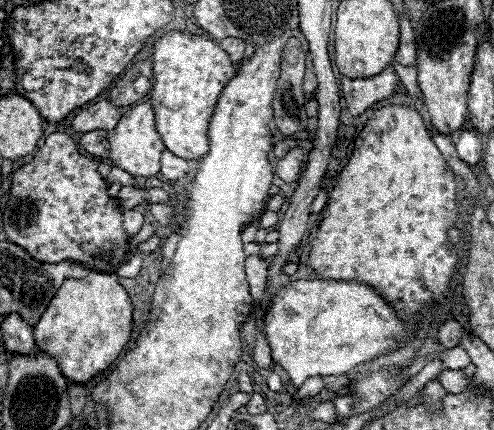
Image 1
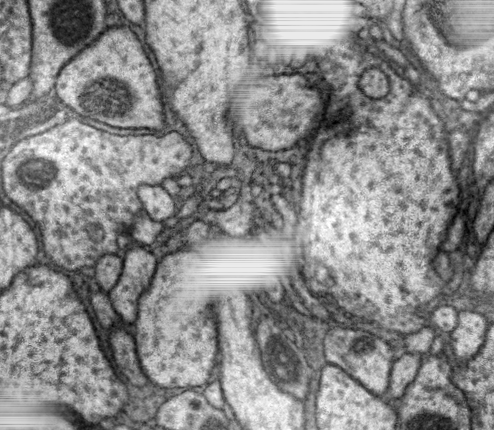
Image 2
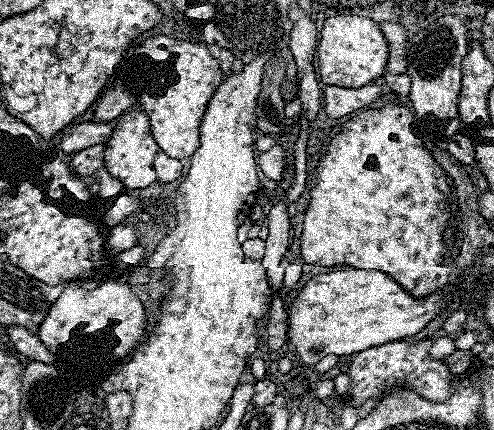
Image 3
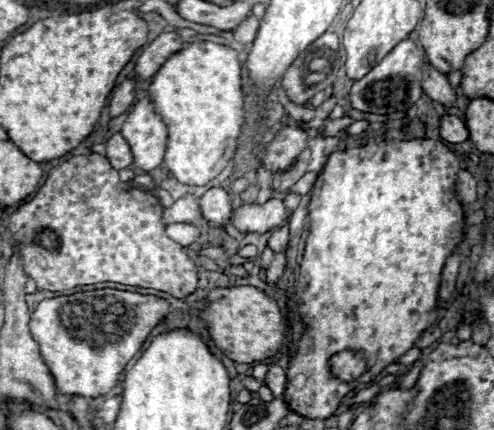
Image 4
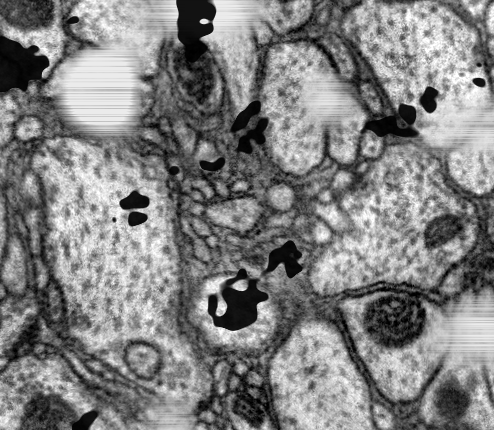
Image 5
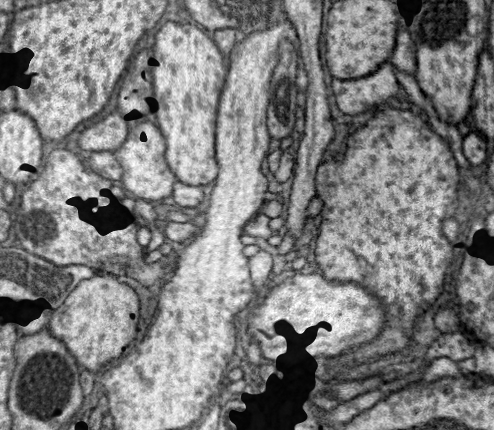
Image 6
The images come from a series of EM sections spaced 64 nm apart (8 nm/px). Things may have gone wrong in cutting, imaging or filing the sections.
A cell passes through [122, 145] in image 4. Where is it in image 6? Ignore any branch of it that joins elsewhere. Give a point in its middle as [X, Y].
[105, 166]

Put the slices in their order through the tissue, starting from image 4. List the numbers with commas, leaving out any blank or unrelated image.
4, 5, 2, 6, 1, 3

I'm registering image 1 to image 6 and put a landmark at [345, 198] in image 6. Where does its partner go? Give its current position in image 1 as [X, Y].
[348, 200]

